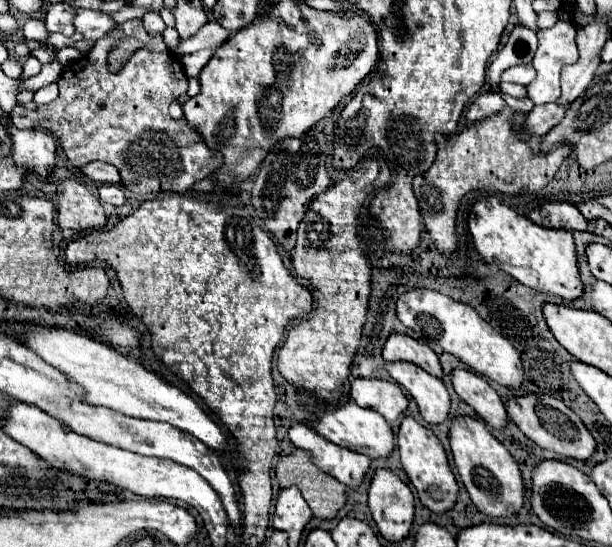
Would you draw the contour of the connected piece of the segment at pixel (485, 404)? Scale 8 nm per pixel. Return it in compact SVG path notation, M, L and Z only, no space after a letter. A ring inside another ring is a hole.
M456 369L452 375L456 393L476 411L476 415L494 429L504 429L508 423L508 413L504 409L498 393L488 385L488 381L472 371Z

